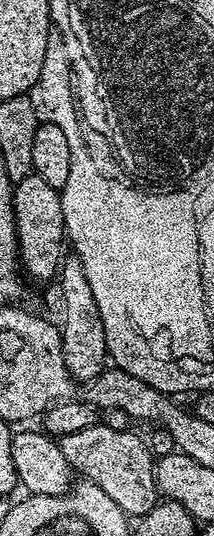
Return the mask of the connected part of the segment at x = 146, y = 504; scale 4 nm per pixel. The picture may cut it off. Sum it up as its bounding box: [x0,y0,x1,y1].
[58,425,160,517]

